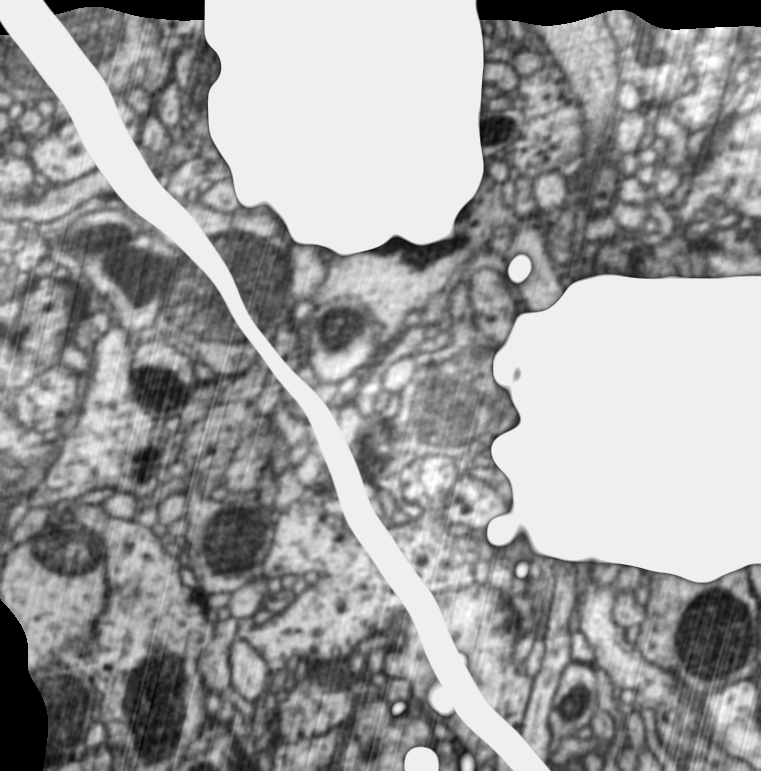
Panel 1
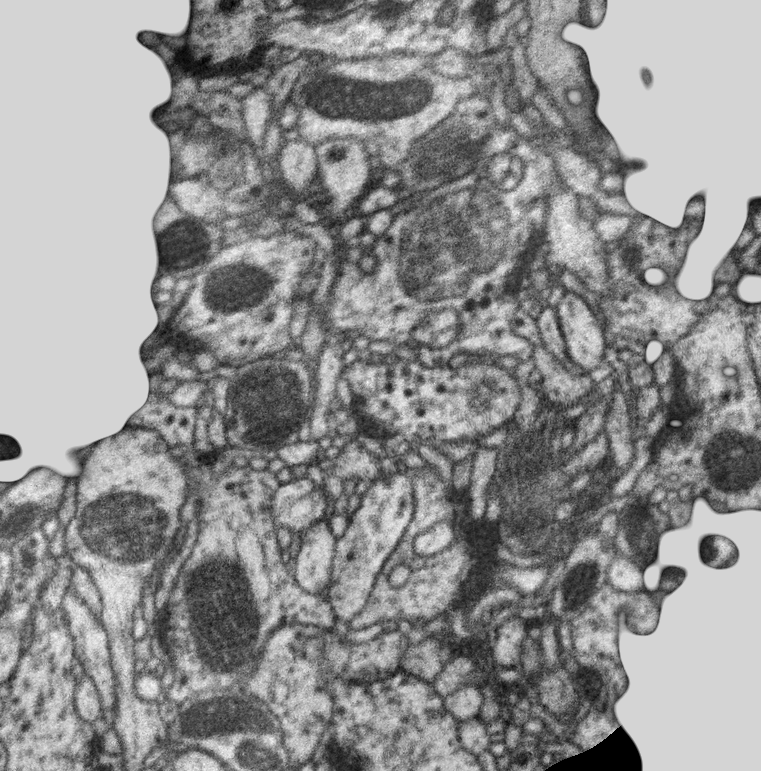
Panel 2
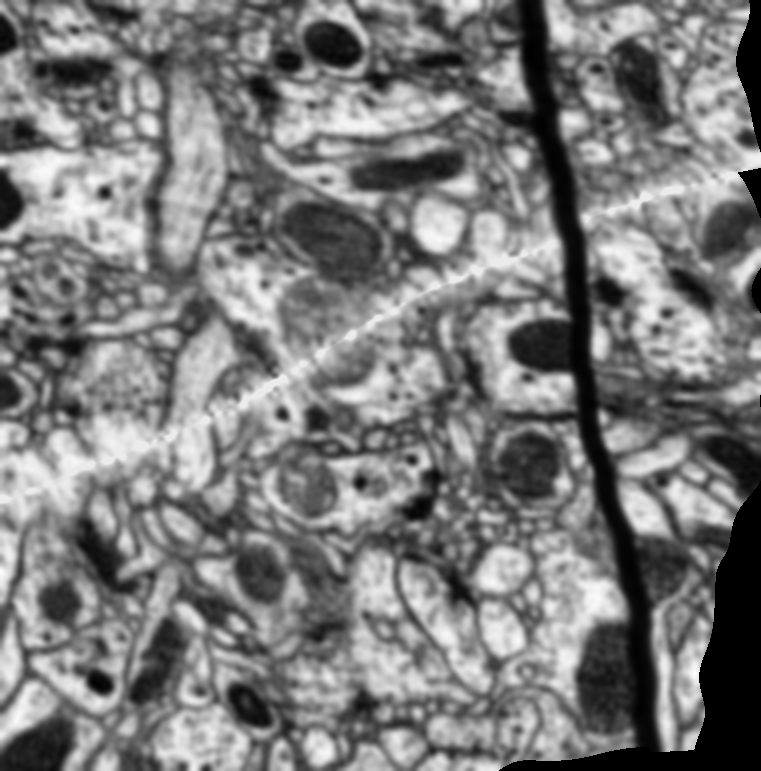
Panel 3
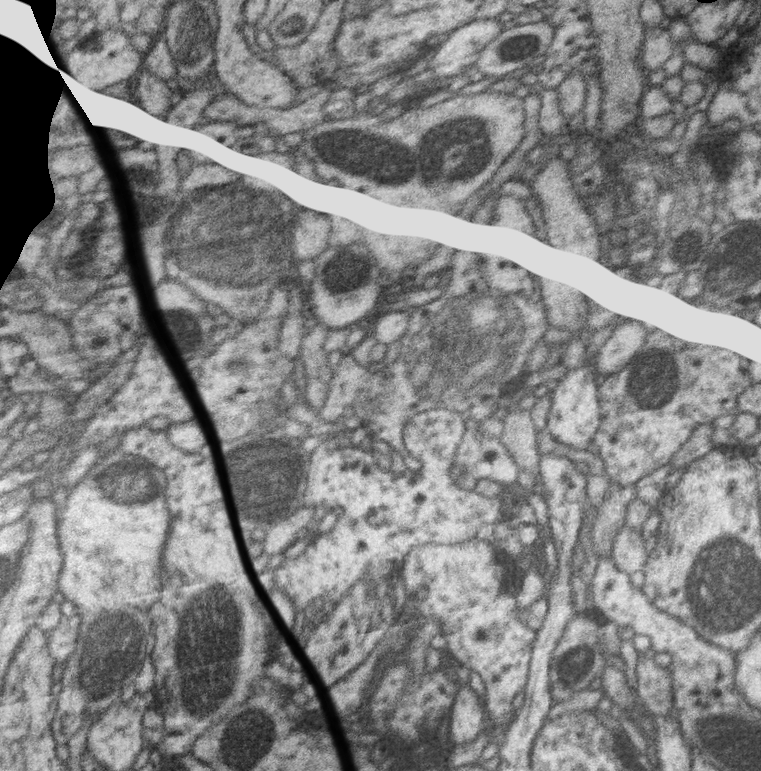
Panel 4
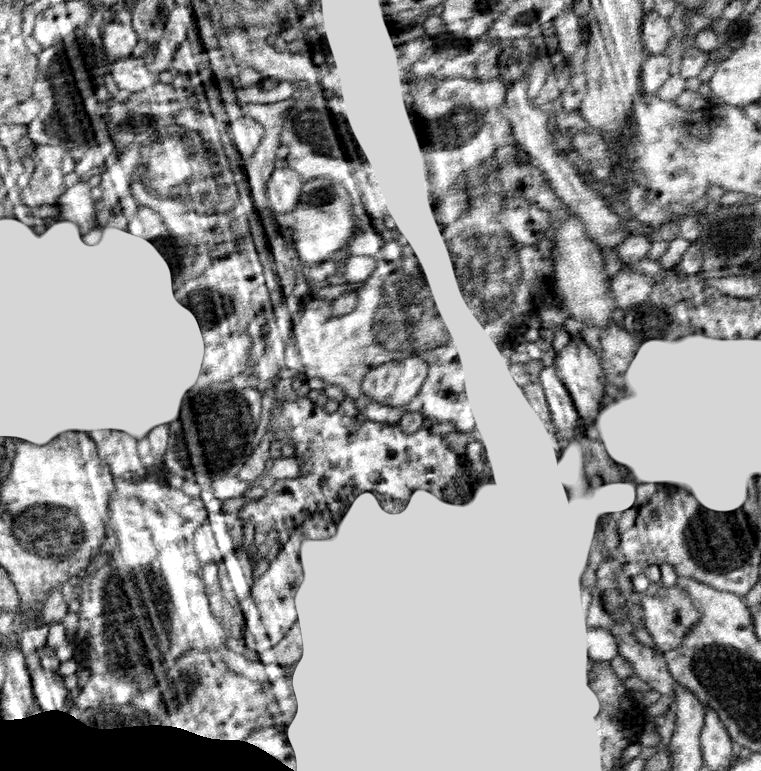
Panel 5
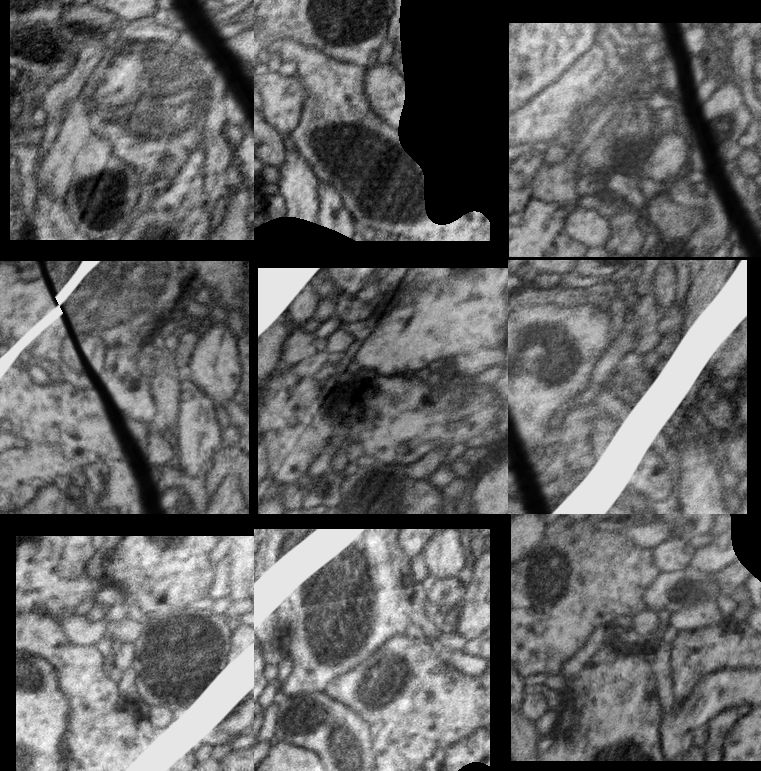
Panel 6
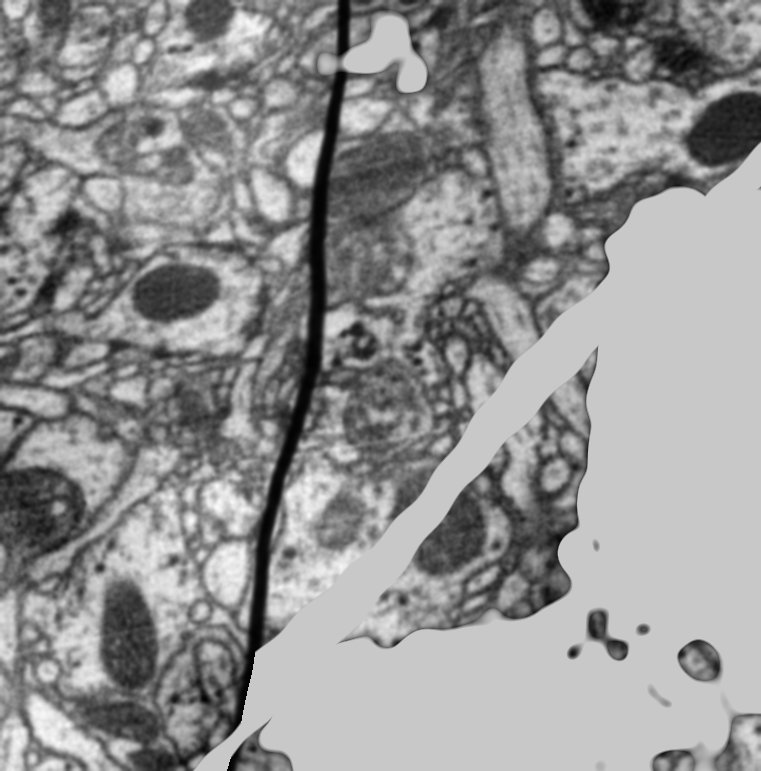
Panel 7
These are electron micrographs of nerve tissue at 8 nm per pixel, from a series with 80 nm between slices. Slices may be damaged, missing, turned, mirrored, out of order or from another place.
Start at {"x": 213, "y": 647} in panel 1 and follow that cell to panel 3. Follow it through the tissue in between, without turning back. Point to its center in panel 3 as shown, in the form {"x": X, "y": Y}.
{"x": 500, "y": 570}

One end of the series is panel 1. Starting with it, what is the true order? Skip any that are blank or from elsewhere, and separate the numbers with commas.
1, 4, 6, 5, 2, 3, 7

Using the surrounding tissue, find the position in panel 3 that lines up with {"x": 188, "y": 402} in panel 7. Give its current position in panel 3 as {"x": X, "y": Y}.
{"x": 534, "y": 462}

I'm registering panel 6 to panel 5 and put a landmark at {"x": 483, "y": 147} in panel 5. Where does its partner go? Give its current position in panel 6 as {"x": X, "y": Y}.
{"x": 579, "y": 386}

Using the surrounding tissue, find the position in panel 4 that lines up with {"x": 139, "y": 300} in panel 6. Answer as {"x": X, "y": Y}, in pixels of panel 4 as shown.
{"x": 496, "y": 369}

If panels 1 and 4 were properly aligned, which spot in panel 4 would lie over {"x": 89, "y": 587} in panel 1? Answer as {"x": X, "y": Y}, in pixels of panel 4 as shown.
{"x": 144, "y": 516}

